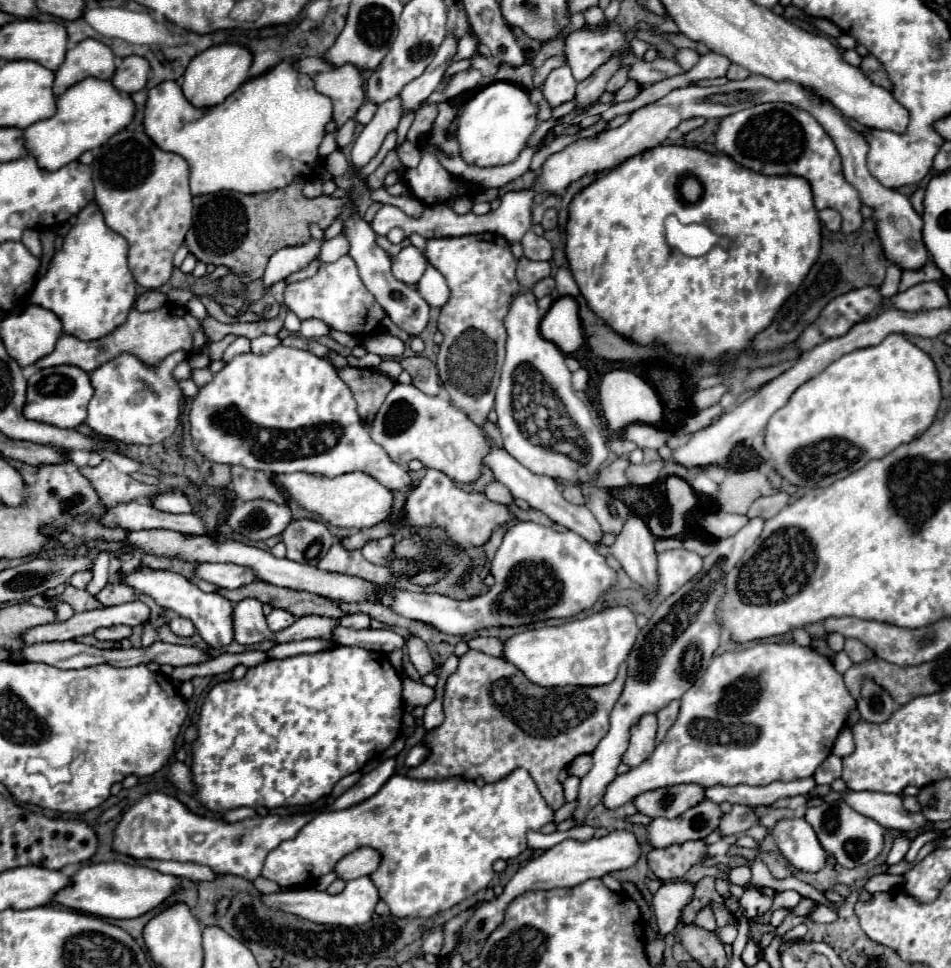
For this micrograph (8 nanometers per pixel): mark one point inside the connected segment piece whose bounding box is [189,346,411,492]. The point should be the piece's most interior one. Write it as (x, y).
(286, 411)

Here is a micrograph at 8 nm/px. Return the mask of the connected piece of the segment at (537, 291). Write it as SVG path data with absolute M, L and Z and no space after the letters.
M543 278L543 280L539 280L539 282L531 288L531 292L535 294L535 298L543 298L543 296L551 294L553 290L555 290L555 282L553 282L553 278Z

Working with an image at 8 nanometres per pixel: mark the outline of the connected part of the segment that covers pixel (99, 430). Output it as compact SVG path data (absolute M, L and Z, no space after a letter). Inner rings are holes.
M177 350L175 354L169 354L159 364L159 368L149 368L145 362L141 362L133 354L121 354L121 356L115 356L111 362L105 362L103 366L99 366L89 374L91 386L95 388L95 396L89 402L85 424L95 434L109 440L117 440L127 446L131 444L149 446L149 444L163 442L175 432L179 424L181 390L177 382L171 378L171 372L185 358L187 358L187 352ZM155 382L157 382L159 394L157 394ZM133 396L139 396L139 398L133 398Z

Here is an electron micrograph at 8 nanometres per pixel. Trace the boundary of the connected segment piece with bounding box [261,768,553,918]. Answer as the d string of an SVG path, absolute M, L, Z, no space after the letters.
M517 768L507 778L485 786L477 786L475 782L461 778L433 782L411 780L395 774L375 796L367 798L365 802L345 810L317 814L301 828L297 838L285 840L273 852L269 852L261 876L277 882L283 890L289 886L315 888L315 880L333 872L341 858L361 846L371 846L383 854L379 868L371 874L371 880L379 890L379 898L391 908L391 914L395 918L431 916L455 906L467 896L473 896L477 890L487 888L493 878L491 864L499 858L519 856L527 848L527 830L541 830L541 826L547 822L553 822L553 810L545 804L533 778L523 768Z

